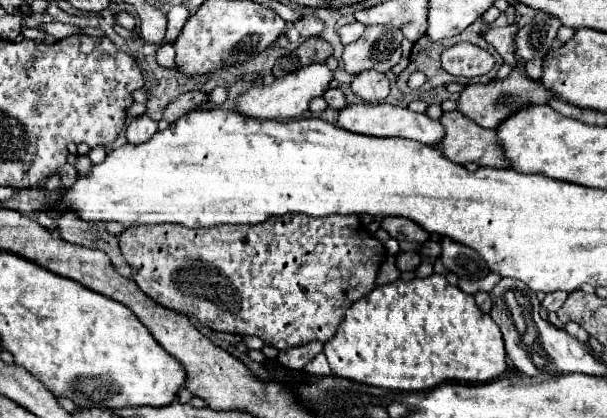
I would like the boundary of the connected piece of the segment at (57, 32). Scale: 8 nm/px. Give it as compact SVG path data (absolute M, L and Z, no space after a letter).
M43 23L41 29L47 31L49 35L53 35L55 39L65 39L65 37L69 37L69 35L73 35L73 33L79 33L77 27L73 27L73 25L63 25L63 23Z

